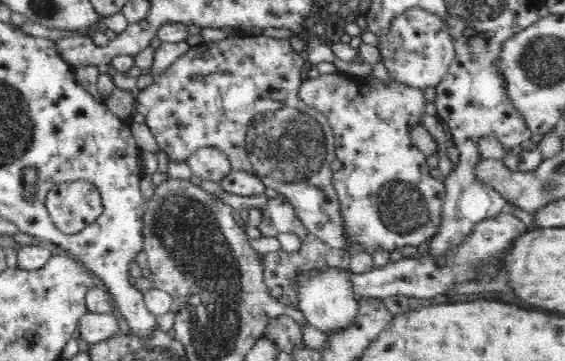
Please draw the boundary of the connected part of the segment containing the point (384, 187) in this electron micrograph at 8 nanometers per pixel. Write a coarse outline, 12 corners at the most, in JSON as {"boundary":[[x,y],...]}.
{"boundary":[[344,72],[305,78],[342,168],[360,251],[420,245],[444,185],[411,128],[424,90]]}

